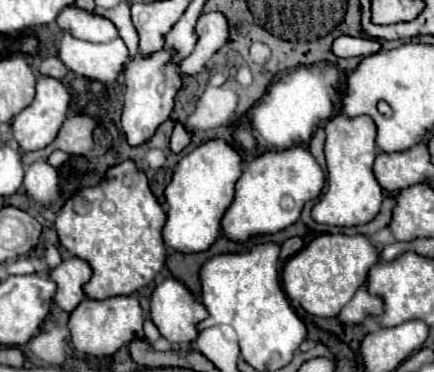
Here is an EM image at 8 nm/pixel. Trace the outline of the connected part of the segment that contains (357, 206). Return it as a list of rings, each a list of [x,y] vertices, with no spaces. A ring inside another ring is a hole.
[[[338,114],[326,124],[326,146],[324,146],[324,152],[326,152],[326,164],[328,164],[328,190],[324,192],[320,202],[312,208],[312,218],[318,224],[350,228],[350,226],[366,224],[366,222],[370,222],[370,220],[374,220],[378,216],[384,196],[382,196],[382,188],[380,188],[380,184],[378,184],[378,180],[376,180],[374,172],[372,172],[372,164],[374,164],[374,158],[376,158],[374,148],[376,148],[374,122],[360,122],[360,116],[358,118],[350,118],[346,114]]]

